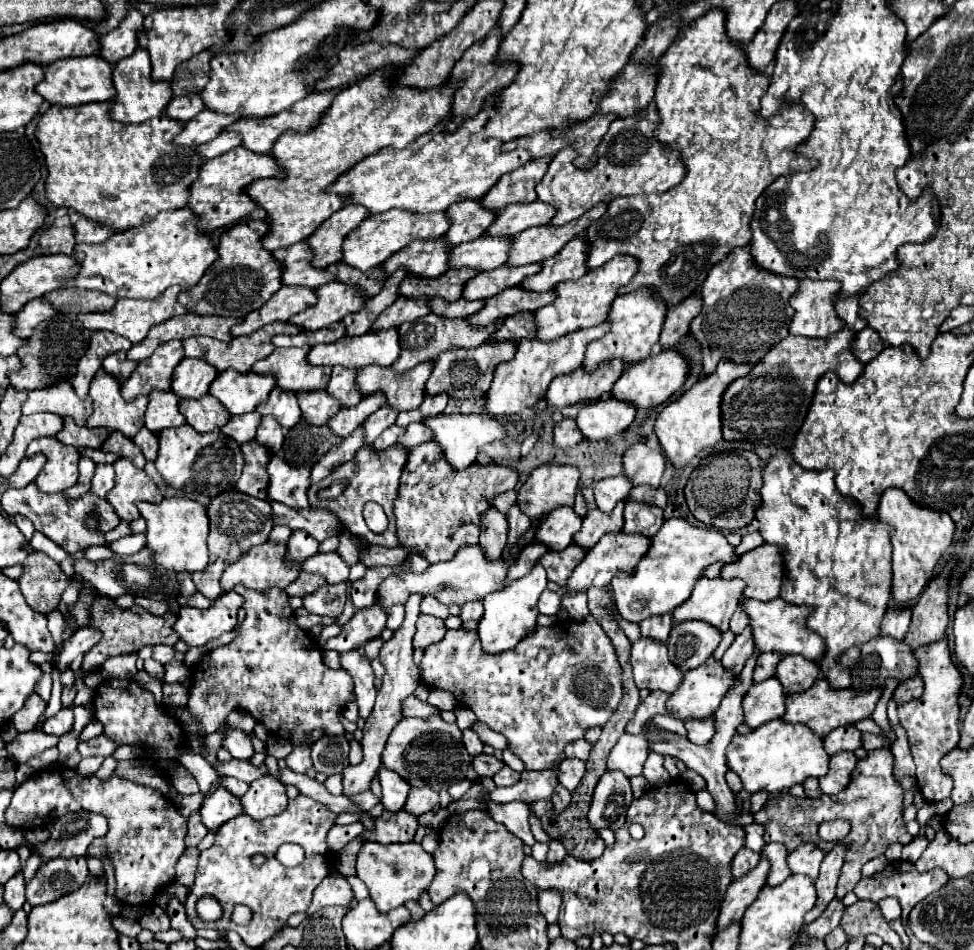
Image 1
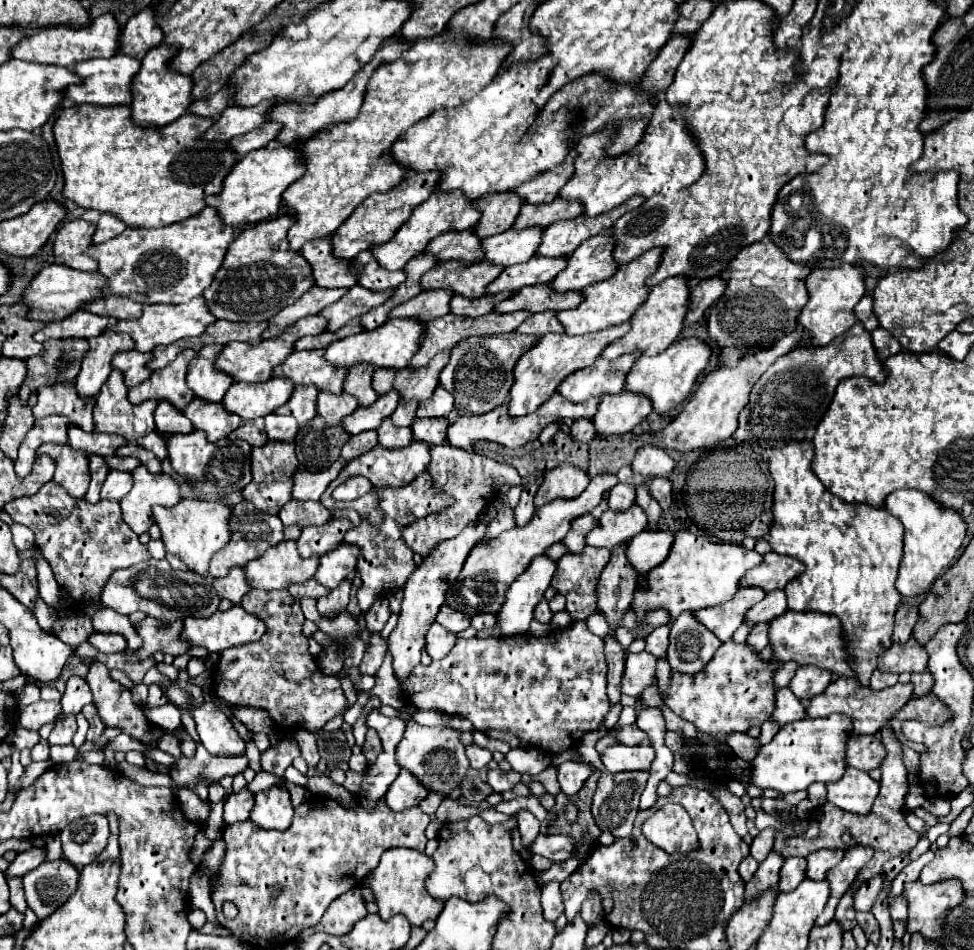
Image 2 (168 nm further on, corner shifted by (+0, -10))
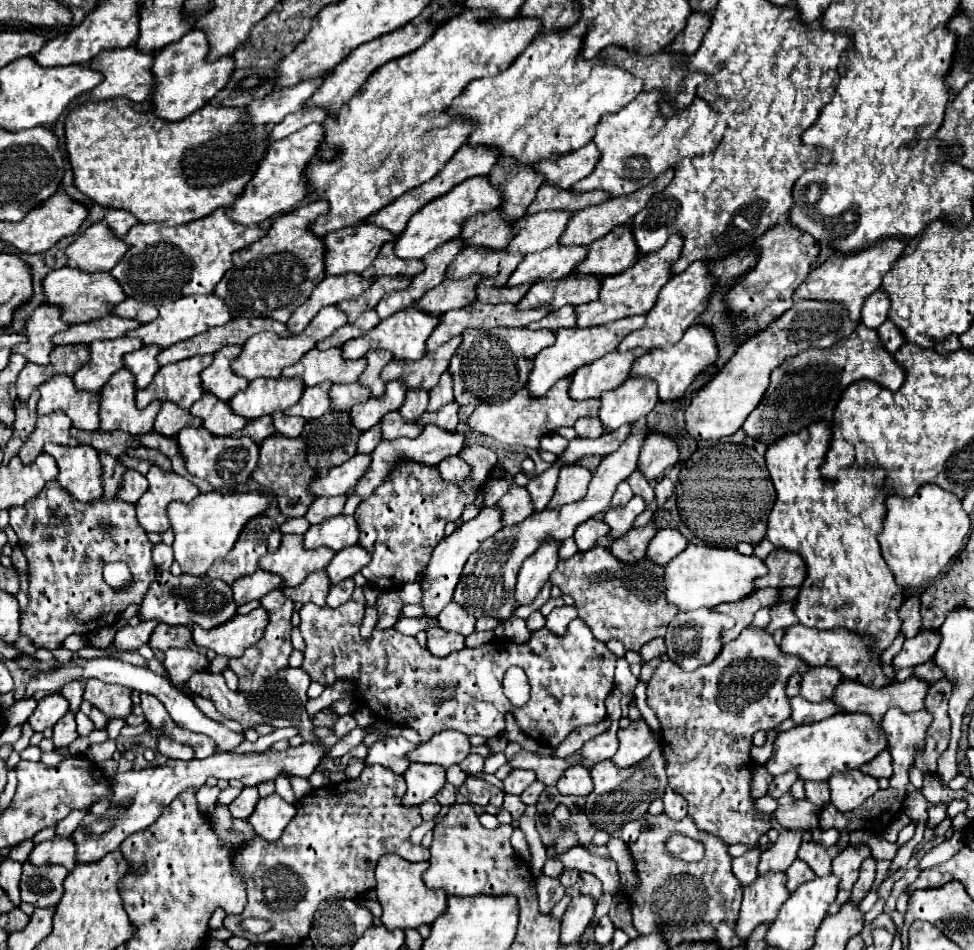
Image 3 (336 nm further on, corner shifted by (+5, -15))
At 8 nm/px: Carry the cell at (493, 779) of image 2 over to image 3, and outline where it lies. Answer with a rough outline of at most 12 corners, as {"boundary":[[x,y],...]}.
{"boundary":[[514,769],[504,779],[504,793],[520,795],[534,771]]}

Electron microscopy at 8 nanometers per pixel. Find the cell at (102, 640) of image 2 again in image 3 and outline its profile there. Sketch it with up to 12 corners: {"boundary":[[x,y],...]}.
{"boundary":[[140,621],[136,627],[122,627],[114,645],[136,651],[148,643],[158,621]]}

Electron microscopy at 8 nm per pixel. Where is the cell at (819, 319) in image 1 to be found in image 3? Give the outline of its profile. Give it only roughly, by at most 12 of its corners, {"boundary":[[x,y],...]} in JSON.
{"boundary":[[892,237],[826,261],[796,289],[838,301],[858,321],[866,297],[904,253]]}

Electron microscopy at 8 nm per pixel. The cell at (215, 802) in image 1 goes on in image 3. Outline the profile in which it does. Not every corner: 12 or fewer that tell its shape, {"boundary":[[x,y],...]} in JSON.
{"boundary":[[244,787],[230,803],[232,817],[248,819],[258,803],[258,789]]}

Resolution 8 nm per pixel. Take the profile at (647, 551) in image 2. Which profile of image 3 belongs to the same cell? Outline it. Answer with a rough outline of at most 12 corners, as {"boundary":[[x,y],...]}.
{"boundary":[[660,529],[648,557],[666,565],[688,545],[676,529]]}

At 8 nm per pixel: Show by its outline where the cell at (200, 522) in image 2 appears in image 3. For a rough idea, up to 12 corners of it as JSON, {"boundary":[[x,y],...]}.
{"boundary":[[262,491],[202,493],[168,507],[182,573],[206,575],[248,521]]}

